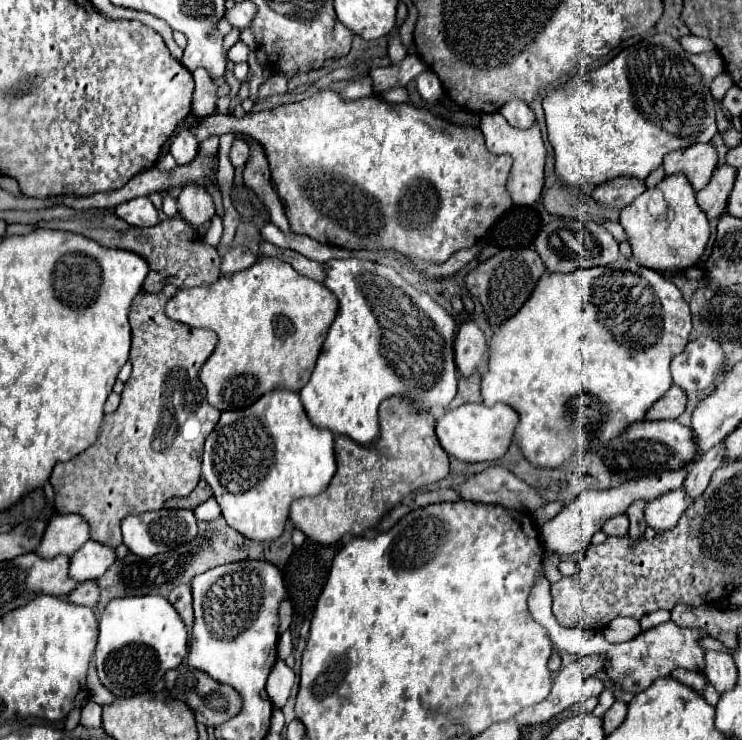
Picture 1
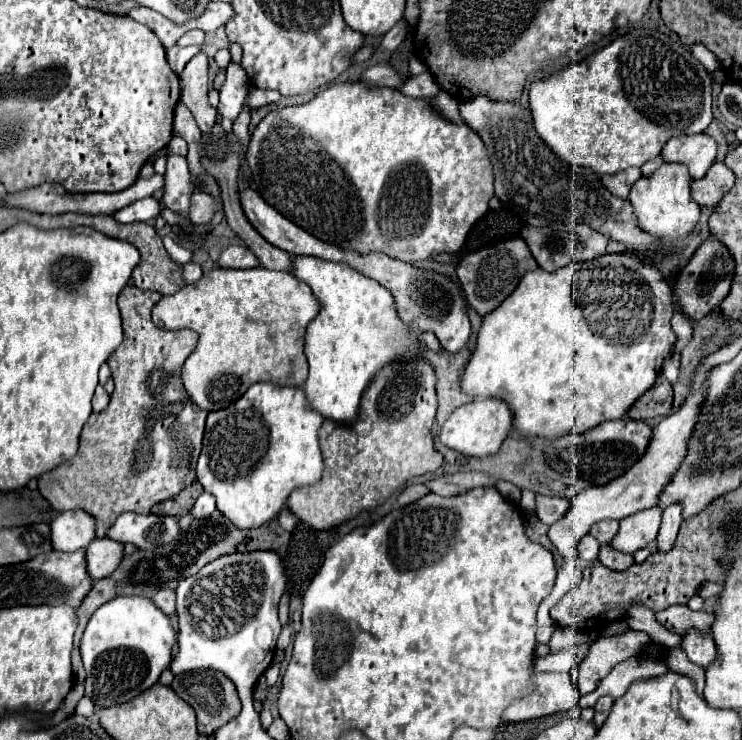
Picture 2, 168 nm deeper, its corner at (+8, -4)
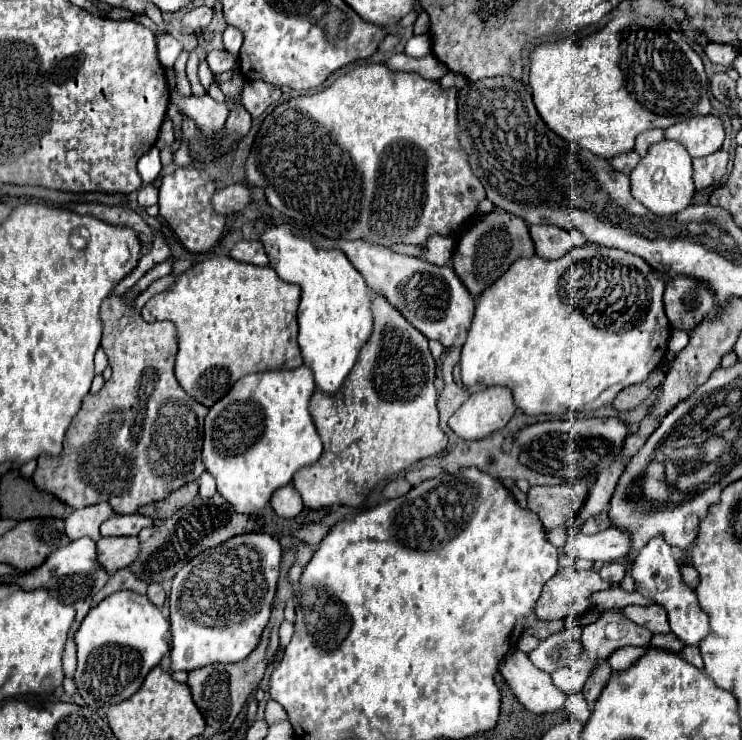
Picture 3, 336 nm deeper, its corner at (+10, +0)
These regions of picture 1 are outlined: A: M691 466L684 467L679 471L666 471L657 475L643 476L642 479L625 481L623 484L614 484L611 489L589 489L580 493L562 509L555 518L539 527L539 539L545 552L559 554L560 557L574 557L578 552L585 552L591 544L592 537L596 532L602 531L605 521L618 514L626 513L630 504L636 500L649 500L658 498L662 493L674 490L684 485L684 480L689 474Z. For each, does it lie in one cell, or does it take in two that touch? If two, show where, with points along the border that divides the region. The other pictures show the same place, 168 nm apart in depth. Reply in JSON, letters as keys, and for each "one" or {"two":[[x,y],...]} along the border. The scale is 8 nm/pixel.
{"A":"one"}

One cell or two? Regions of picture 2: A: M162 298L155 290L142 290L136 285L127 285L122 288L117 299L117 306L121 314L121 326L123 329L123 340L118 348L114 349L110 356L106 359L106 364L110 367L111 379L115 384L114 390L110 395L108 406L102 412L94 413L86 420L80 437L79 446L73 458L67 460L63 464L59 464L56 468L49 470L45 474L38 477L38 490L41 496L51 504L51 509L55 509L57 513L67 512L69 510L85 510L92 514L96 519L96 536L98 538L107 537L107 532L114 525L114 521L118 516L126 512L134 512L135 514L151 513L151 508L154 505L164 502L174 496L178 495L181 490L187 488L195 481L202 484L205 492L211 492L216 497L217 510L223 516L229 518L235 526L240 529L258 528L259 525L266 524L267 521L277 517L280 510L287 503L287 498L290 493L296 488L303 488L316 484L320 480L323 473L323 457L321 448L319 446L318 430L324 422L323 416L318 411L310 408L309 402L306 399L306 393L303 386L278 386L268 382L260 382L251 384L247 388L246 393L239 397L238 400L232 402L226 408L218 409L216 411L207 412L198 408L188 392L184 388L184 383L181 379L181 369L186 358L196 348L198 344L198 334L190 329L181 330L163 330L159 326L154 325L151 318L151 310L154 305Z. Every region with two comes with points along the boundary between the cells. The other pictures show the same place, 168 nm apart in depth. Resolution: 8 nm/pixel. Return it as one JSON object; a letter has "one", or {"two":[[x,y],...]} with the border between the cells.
{"A":{"two":[[209,413],[206,416],[202,447],[195,465],[197,480]]}}

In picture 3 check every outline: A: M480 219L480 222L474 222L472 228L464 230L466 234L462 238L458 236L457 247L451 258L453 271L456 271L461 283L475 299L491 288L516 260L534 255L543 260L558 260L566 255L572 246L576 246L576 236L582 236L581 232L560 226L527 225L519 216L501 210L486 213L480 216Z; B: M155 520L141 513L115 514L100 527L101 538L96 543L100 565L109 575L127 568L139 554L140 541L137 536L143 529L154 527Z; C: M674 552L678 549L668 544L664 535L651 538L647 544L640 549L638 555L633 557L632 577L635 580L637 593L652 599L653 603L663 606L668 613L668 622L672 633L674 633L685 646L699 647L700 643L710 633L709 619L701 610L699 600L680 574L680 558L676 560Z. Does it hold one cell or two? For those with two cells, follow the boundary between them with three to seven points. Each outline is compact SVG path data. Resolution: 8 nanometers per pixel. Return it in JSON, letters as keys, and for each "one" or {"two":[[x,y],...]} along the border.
{"A":{"two":[[529,225],[528,233],[535,254]]},"B":{"two":[[101,537],[119,536],[136,537]]},"C":"one"}

